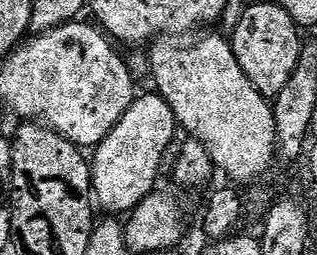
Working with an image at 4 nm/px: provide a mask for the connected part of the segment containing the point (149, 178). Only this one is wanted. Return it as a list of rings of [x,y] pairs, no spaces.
[[[156,92],[134,97],[129,111],[91,154],[91,169],[95,187],[95,202],[105,212],[134,210],[144,198],[153,193],[161,174],[161,161],[179,131],[179,123],[171,104]]]

